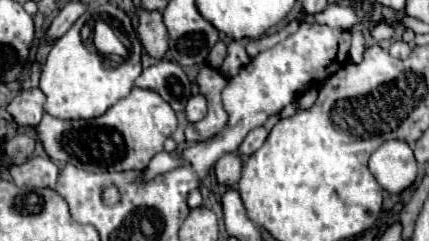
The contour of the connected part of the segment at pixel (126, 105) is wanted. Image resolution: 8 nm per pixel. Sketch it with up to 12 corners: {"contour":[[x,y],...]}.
{"contour":[[135,86],[103,116],[45,114],[37,138],[87,172],[145,170],[173,108]]}

